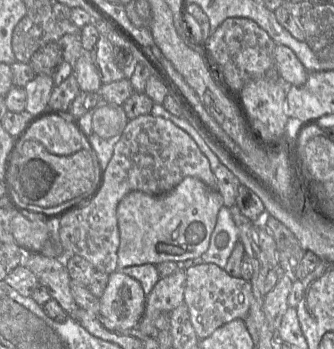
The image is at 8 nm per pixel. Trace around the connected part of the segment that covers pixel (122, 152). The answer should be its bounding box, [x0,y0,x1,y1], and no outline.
[59,114,217,274]

